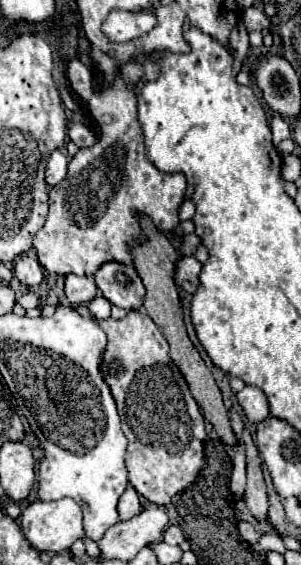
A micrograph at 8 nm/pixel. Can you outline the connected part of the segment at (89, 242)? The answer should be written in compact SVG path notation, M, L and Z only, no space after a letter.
M150 53L146 55L144 61L130 61L124 63L112 85L100 93L92 91L90 85L90 69L80 61L72 59L68 65L68 81L74 93L78 93L86 103L100 127L100 137L92 147L80 149L72 161L68 163L68 177L60 185L50 187L50 213L44 223L44 227L36 233L34 239L34 251L38 251L38 261L40 265L50 273L50 275L94 275L104 263L116 261L122 265L132 265L132 255L130 249L132 245L144 243L144 235L140 229L140 217L150 217L154 227L160 233L174 231L180 223L178 211L184 199L184 191L188 187L186 175L184 173L164 173L156 169L150 159L146 157L146 147L144 147L144 133L142 125L138 121L138 83L150 83L156 81L160 75L160 55Z

